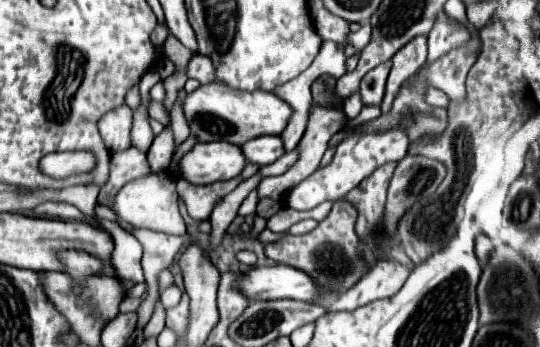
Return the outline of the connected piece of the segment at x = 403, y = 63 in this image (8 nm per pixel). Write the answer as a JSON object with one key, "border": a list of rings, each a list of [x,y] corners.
{"border":[[[417,36],[413,38],[409,44],[405,44],[405,48],[401,48],[401,52],[397,52],[397,56],[393,56],[393,68],[391,74],[387,78],[387,90],[385,90],[385,98],[381,104],[381,110],[387,114],[393,106],[393,100],[397,96],[397,92],[401,90],[401,84],[413,76],[427,60],[427,38],[425,36]]]}

